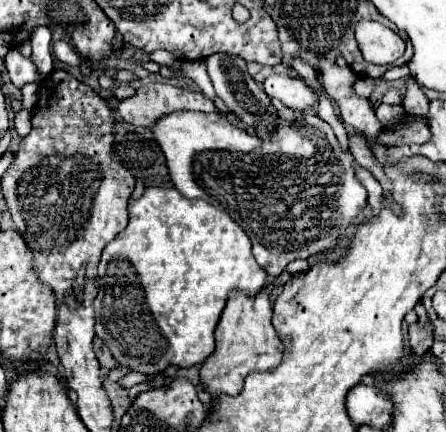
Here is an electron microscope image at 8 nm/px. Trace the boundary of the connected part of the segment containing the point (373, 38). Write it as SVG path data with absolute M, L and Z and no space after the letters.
M359 21L355 37L365 61L369 63L393 63L405 51L405 41L399 33L377 21Z

